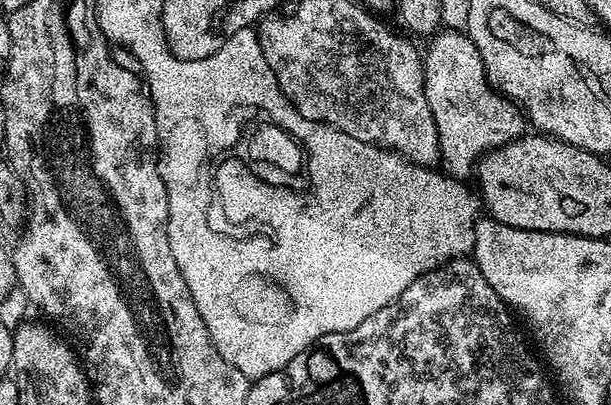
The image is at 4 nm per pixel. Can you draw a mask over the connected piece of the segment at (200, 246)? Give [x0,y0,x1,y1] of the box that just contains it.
[142,27,428,381]

